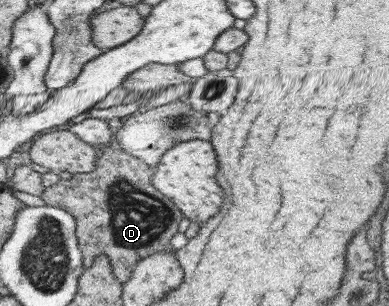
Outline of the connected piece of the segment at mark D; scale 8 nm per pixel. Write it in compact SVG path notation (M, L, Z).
M105 145L97 148L93 170L72 174L70 179L44 187L43 201L49 207L67 211L74 219L83 268L89 267L97 255L105 255L115 271L115 279L123 284L139 259L159 251L173 253L169 239L177 231L181 212L151 185L152 172L153 167L140 159Z

